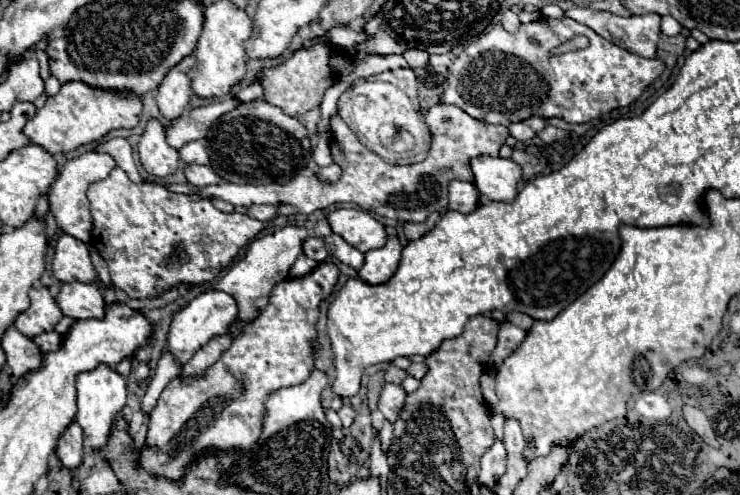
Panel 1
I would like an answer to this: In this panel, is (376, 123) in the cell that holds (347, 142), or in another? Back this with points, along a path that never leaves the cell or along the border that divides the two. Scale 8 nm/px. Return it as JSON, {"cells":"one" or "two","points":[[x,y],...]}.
{"cells":"two","points":[[337,113],[346,121],[350,130],[356,134],[360,142],[366,148],[379,154],[387,163],[395,165],[413,164]]}

